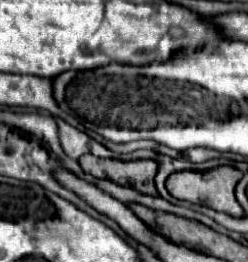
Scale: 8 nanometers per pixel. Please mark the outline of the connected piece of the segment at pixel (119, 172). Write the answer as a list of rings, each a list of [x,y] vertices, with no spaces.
[[[82,155],[82,169],[96,179],[110,179],[124,187],[136,187],[142,193],[158,195],[154,187],[154,177],[158,173],[156,161],[118,161],[118,159],[100,159],[94,155]]]

